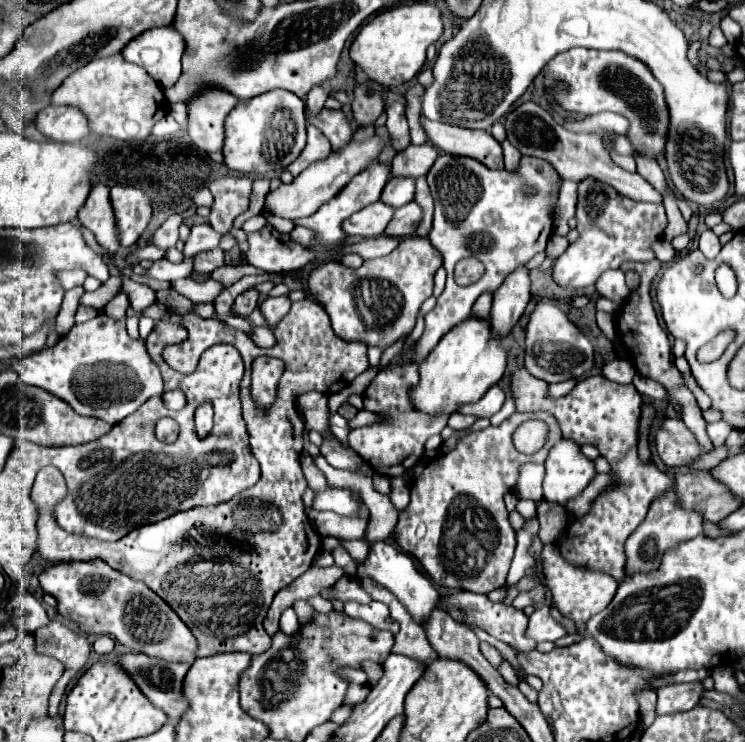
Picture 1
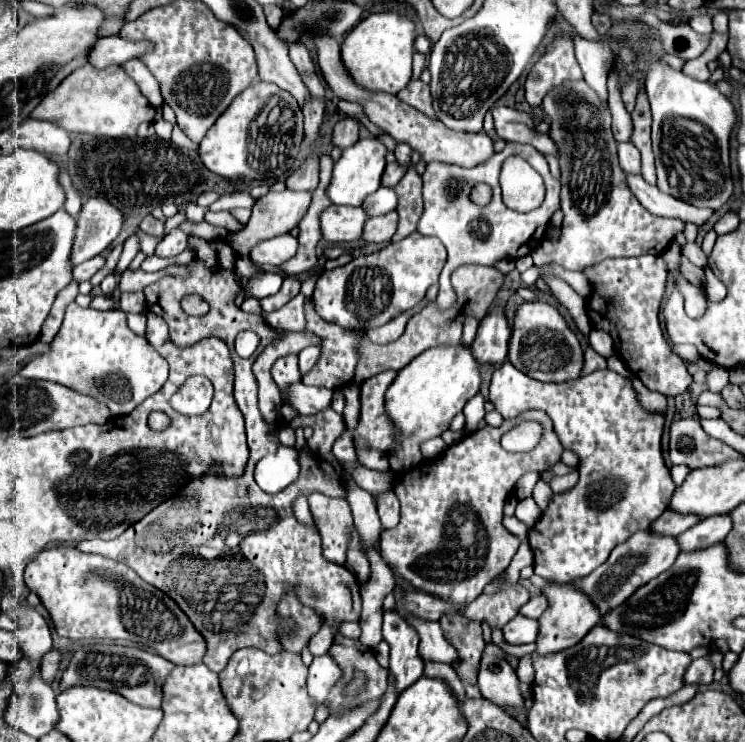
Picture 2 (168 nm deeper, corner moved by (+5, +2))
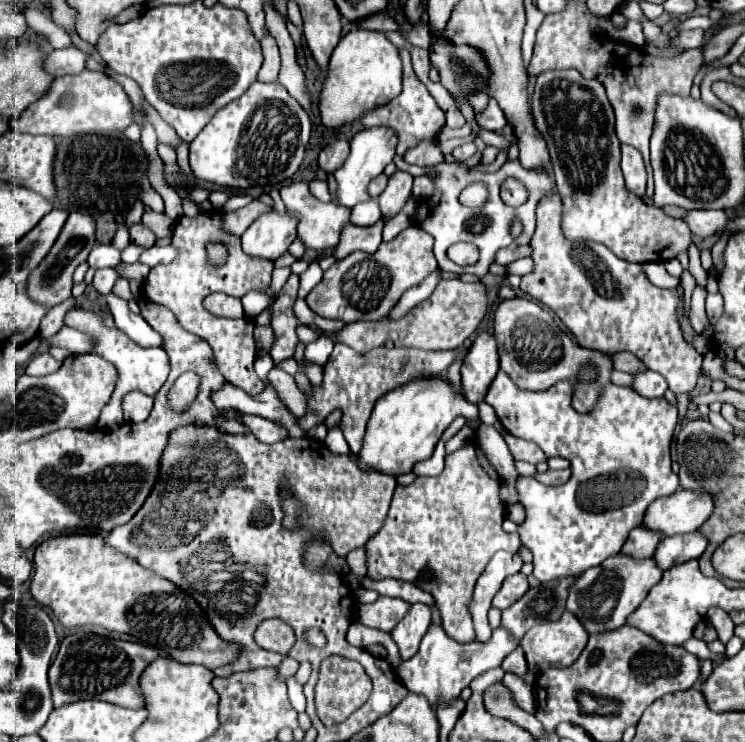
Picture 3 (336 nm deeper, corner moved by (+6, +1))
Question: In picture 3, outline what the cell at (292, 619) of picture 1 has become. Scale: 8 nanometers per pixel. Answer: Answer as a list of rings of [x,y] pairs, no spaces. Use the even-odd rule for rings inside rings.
[[[294,677],[288,679],[288,699],[290,699],[290,703],[296,707],[298,713],[302,713],[302,711],[306,709],[306,697],[304,697],[304,693],[302,693],[300,683],[296,683]]]

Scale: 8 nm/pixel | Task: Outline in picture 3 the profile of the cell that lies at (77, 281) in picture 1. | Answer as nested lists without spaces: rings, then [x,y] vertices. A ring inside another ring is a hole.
[[[106,243],[106,245],[96,245],[88,257],[88,263],[90,267],[114,267],[118,265],[122,259],[120,259],[120,251],[112,245],[112,243]]]

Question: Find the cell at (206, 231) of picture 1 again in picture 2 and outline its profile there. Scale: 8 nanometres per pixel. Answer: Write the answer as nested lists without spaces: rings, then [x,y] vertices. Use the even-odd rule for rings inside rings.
[[[173,228],[173,230],[157,244],[155,254],[157,254],[157,256],[163,256],[163,258],[173,258],[173,256],[181,254],[181,252],[187,248],[187,240],[189,240],[189,234],[187,234],[187,232],[183,232],[181,228]]]

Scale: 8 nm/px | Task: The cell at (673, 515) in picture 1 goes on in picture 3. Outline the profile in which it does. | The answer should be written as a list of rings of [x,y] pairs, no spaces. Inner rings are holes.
[[[622,553],[606,559],[606,563],[584,571],[570,589],[568,597],[568,611],[576,615],[576,619],[584,625],[590,635],[614,631],[628,623],[628,617],[640,607],[646,599],[650,587],[658,583],[662,571],[656,567],[654,559],[630,559]]]

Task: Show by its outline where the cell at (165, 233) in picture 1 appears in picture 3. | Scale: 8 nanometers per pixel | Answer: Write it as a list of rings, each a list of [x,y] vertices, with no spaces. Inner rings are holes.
[[[98,269],[94,279],[92,279],[92,287],[102,293],[102,295],[108,295],[114,287],[114,281],[118,279],[118,273],[114,269]]]

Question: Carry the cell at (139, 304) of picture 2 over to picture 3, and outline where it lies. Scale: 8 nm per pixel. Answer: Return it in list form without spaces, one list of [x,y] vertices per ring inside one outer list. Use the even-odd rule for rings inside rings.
[[[118,277],[118,279],[116,279],[112,293],[114,293],[114,295],[118,295],[118,297],[122,297],[122,299],[126,299],[126,301],[128,301],[128,299],[136,299],[136,297],[130,293],[128,279],[124,279],[124,277]]]

